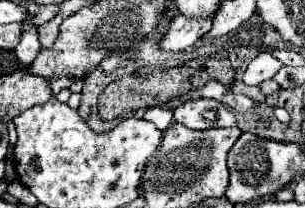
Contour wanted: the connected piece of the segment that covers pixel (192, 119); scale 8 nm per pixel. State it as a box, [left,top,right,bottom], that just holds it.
[174,99,236,129]

